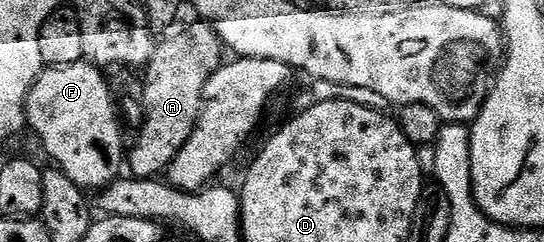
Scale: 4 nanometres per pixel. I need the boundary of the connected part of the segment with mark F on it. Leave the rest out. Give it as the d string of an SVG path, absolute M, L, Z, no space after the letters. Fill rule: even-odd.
M79 62L60 66L47 67L39 71L34 85L25 100L25 123L28 128L42 139L42 148L51 156L53 163L76 182L76 186L83 190L101 190L119 179L124 168L124 148L122 152L122 128L118 125L118 116L110 105L112 88L106 85L103 69L95 68L89 62Z

